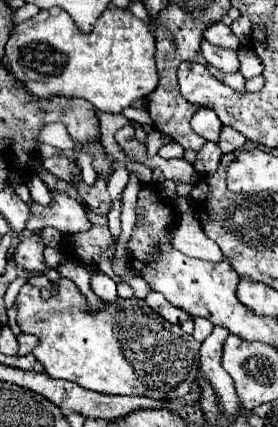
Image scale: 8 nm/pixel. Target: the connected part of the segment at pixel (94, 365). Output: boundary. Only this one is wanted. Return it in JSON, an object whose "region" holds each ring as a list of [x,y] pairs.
{"region":[[[59,278],[55,282],[57,296],[49,296],[47,300],[41,296],[39,288],[25,284],[17,296],[17,324],[23,332],[39,338],[33,348],[35,358],[45,366],[45,372],[57,380],[75,382],[87,390],[105,392],[105,394],[121,394],[121,396],[145,396],[157,400],[173,400],[187,396],[191,390],[191,382],[197,378],[199,368],[199,346],[193,336],[185,334],[179,326],[169,324],[157,312],[153,312],[141,298],[117,298],[115,302],[103,302],[97,312],[87,310],[87,298],[79,292],[79,288],[67,280]]]}

